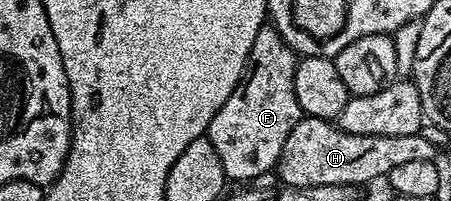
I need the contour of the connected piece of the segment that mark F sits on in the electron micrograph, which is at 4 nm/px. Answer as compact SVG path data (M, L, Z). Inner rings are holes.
M271 26L258 30L254 46L250 46L248 64L244 67L234 94L222 102L222 110L214 114L206 133L208 141L222 158L222 170L229 181L256 182L259 176L271 173L282 154L290 130L302 118L298 94L294 94L294 70L297 53L285 42L282 34Z

